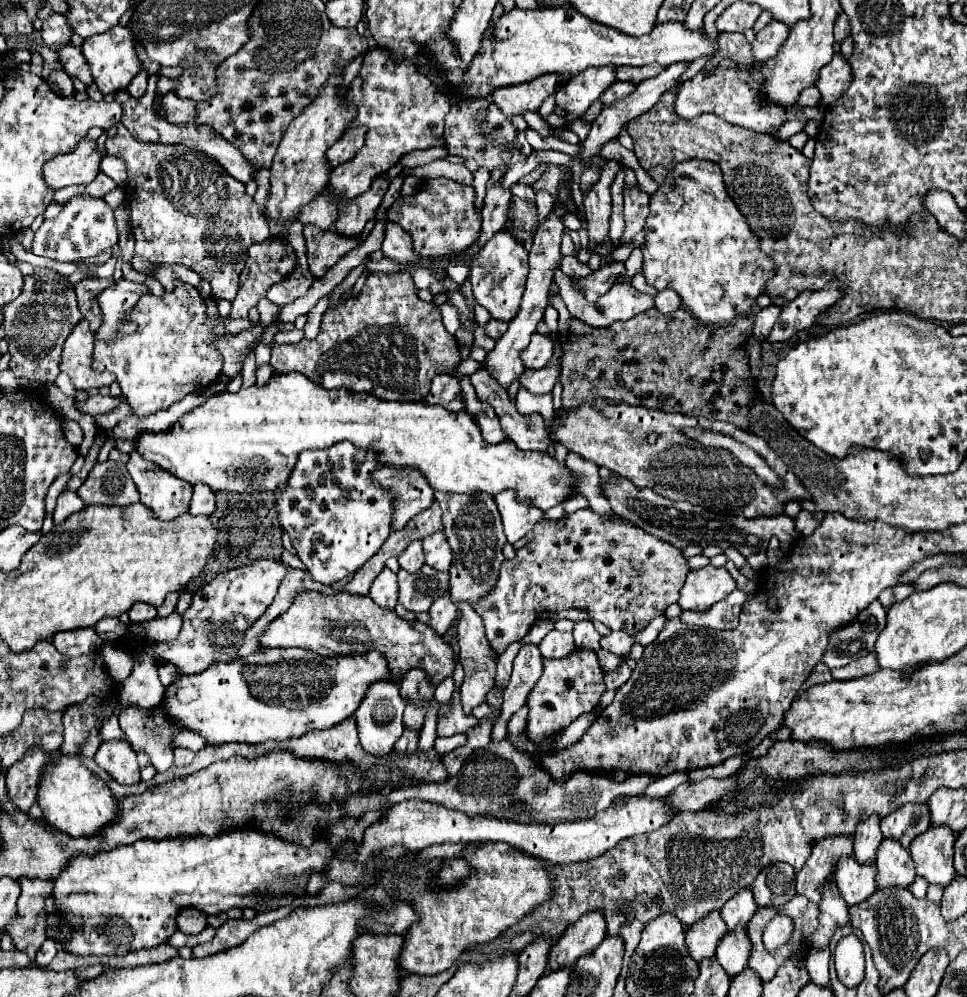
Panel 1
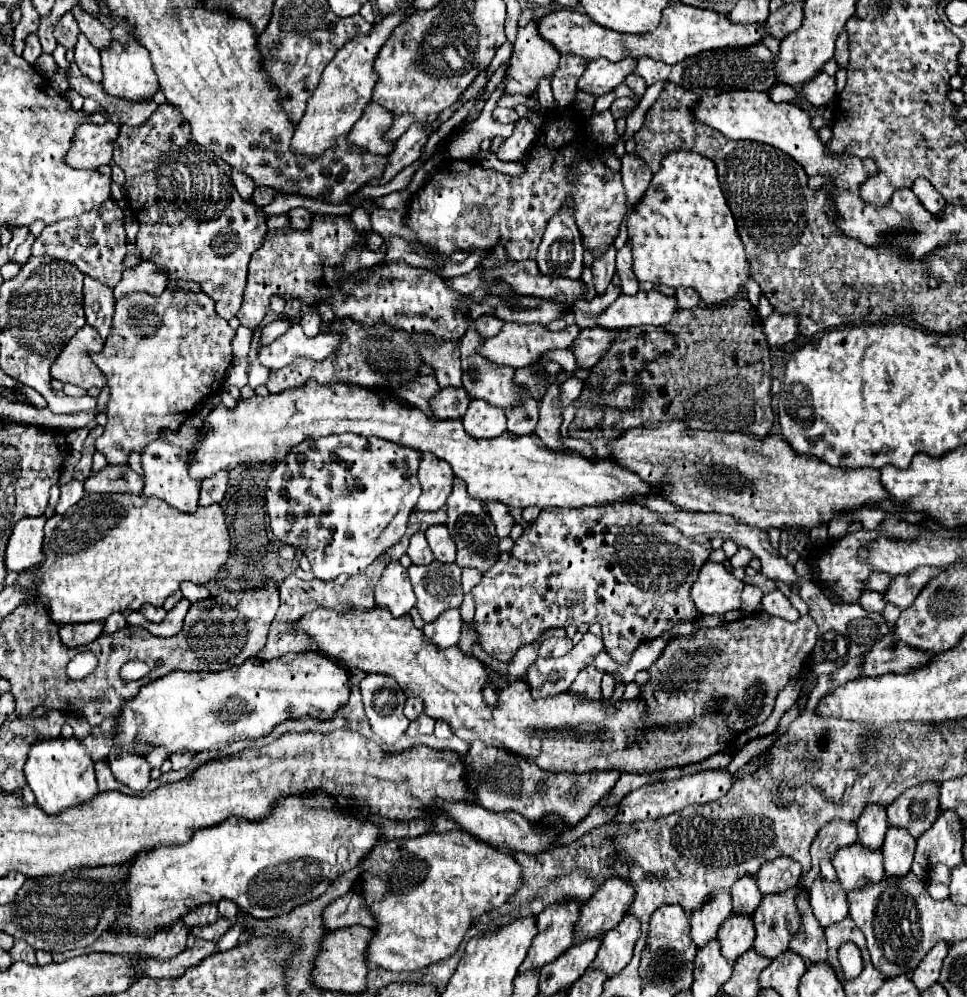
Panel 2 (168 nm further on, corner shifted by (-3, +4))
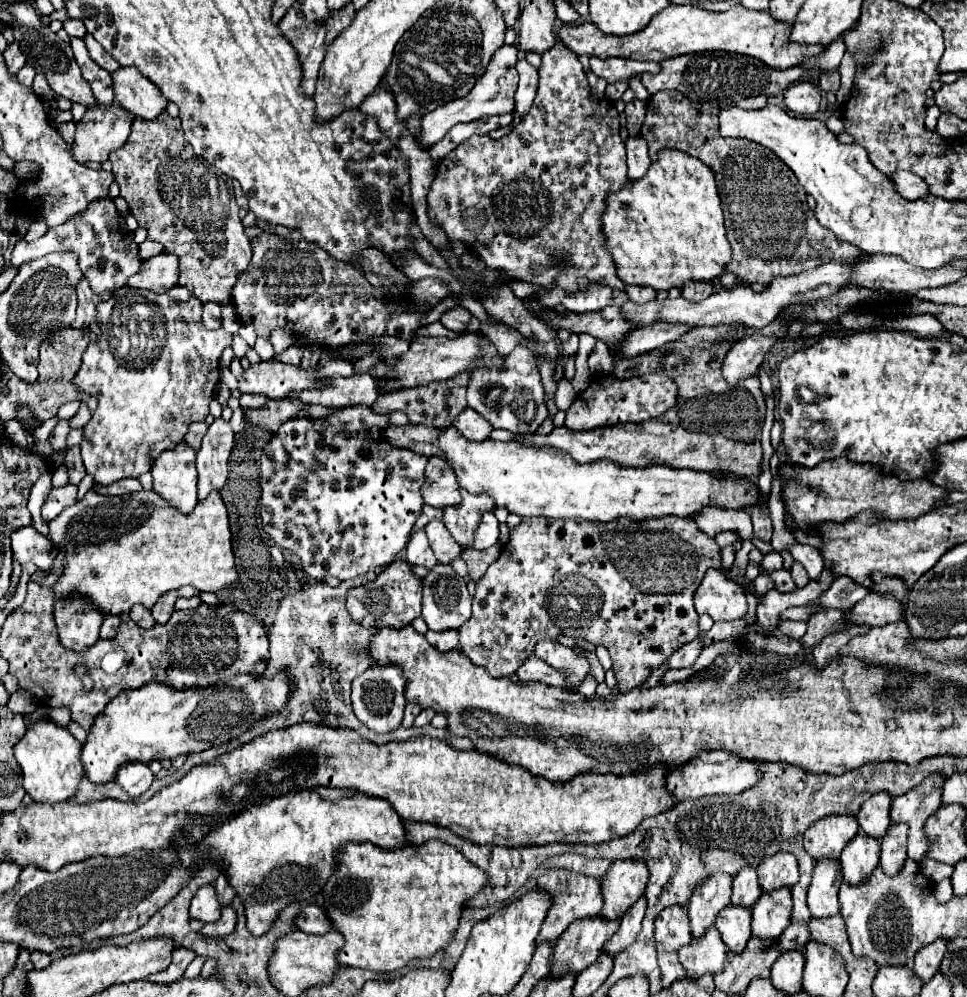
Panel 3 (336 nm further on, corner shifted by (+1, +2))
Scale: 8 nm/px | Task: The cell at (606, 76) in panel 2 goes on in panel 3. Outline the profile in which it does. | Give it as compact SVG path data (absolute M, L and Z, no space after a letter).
M591 58L591 72L609 84L629 80L631 76L641 76L643 72L659 72L659 64L643 64L637 60L623 60L623 58L611 58L611 60L599 60Z

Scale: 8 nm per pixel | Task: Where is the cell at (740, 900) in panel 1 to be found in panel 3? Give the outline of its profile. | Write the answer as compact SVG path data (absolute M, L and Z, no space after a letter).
M743 868L743 870L733 878L731 902L733 902L735 906L751 908L761 894L763 894L763 890L761 890L761 886L759 886L759 882L757 882L755 868Z

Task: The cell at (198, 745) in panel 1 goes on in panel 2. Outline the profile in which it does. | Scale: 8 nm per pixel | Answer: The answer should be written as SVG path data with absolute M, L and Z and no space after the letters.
M155 746L151 750L151 754L147 754L147 762L153 766L153 768L161 768L163 760L167 760L167 752L163 746Z

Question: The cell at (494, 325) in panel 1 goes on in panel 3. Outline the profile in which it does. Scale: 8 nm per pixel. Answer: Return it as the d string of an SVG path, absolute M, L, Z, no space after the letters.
M453 308L453 310L449 310L449 312L445 312L443 316L441 316L441 322L449 328L449 330L453 330L453 332L463 332L465 328L467 328L467 324L469 324L469 320L471 320L471 312L469 310L465 310L465 308Z

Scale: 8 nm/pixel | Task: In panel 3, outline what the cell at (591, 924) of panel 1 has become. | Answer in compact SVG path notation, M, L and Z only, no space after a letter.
M615 860L601 880L603 908L601 918L607 922L619 920L633 906L647 884L647 866L643 860Z

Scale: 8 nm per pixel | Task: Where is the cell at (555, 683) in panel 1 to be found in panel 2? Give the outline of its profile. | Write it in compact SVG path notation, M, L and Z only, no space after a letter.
M587 666L579 672L579 676L575 678L575 682L571 684L569 692L571 694L583 694L587 698L601 698L601 672L595 670L595 666Z

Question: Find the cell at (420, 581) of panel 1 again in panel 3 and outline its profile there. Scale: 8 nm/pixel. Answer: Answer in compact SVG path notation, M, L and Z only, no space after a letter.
M437 564L429 570L429 574L421 580L423 588L423 620L427 622L429 630L441 632L447 628L459 628L471 616L471 596L467 592L467 582L461 578L451 566Z

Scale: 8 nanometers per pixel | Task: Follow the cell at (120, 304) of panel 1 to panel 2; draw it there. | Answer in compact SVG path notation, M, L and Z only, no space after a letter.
M143 260L137 266L131 266L123 272L121 282L115 286L115 298L121 298L131 292L147 292L151 296L159 296L169 284L167 270L159 270L155 262Z

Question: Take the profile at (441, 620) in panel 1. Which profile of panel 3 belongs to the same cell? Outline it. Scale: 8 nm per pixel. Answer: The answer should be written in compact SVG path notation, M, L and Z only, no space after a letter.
M427 630L425 638L427 638L427 642L429 642L431 646L435 646L435 648L441 650L441 652L453 650L453 648L457 648L457 644L459 644L459 634L457 634L457 630L445 630L445 632L431 632L431 630Z

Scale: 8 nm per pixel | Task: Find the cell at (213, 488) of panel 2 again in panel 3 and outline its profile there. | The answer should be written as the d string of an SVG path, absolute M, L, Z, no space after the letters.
M217 418L205 438L203 446L197 452L197 472L199 472L199 502L203 502L209 492L221 490L227 482L230 455L235 442L235 432L231 430L229 422L223 418Z

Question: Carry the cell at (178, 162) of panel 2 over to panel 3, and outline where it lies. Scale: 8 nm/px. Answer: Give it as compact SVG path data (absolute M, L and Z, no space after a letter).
M161 112L155 120L135 118L129 140L125 146L109 154L113 162L113 176L121 188L121 196L127 200L131 214L139 226L147 230L147 240L161 242L167 254L179 256L179 286L185 286L201 302L231 304L231 288L241 272L251 262L251 240L245 234L245 226L239 218L239 206L235 202L235 190L231 178L219 168L207 164L183 138L181 120Z

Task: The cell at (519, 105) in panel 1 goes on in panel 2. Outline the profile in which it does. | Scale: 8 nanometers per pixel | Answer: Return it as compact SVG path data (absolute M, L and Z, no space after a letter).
M531 20L519 30L517 42L513 46L511 66L507 74L507 92L529 96L537 90L537 82L543 76L553 76L559 66L559 50L551 42L539 38L537 20Z

